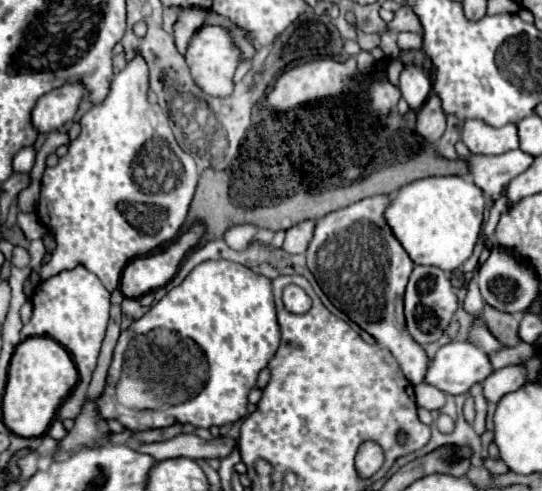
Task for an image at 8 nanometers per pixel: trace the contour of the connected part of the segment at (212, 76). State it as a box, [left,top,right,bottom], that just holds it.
[186,26,242,98]

